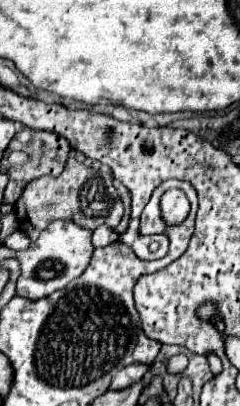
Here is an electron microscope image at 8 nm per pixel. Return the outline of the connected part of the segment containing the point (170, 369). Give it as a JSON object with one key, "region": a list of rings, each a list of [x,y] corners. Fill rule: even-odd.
{"region":[[[180,354],[177,356],[173,356],[167,361],[167,373],[183,373],[188,366],[188,358],[187,356]]]}

